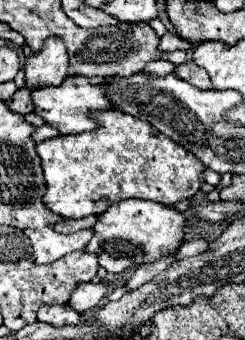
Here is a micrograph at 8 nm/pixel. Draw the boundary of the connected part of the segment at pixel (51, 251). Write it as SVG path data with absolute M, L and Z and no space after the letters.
M54 226L46 228L26 228L26 236L32 242L34 258L38 264L50 264L60 256L82 250L86 242L92 238L92 230L78 230L72 234L54 232Z

